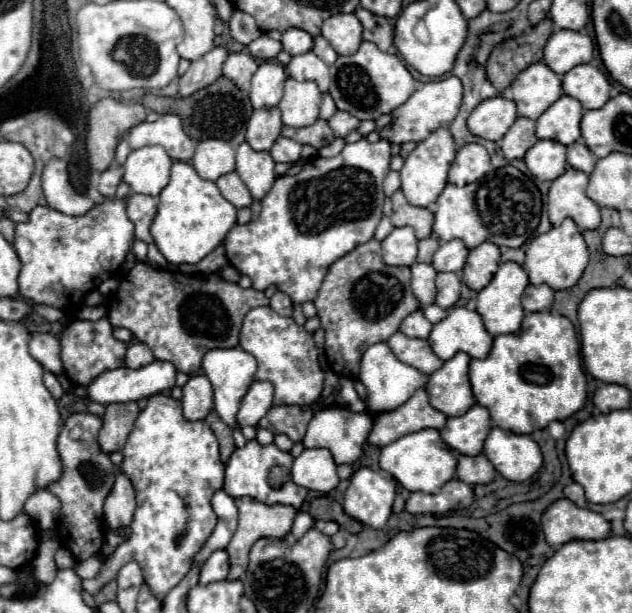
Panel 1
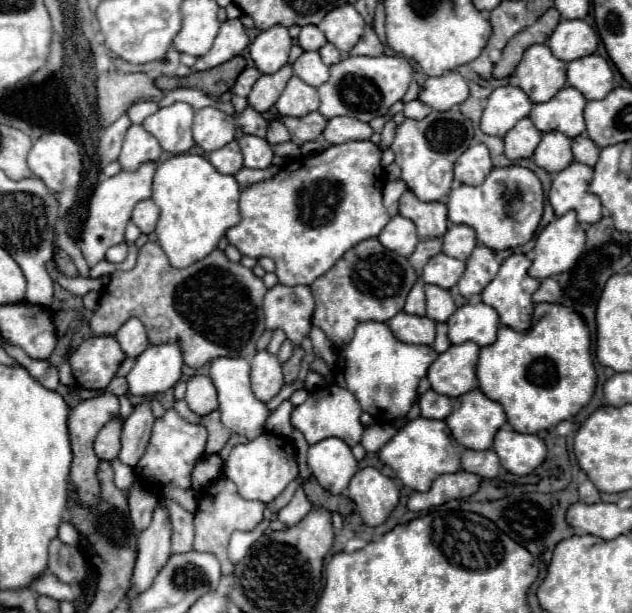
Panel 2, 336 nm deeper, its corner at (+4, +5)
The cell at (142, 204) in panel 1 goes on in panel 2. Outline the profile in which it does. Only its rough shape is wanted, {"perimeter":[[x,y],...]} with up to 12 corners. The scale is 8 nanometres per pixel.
{"perimeter":[[153,200],[135,206],[131,222],[151,234],[159,220]]}

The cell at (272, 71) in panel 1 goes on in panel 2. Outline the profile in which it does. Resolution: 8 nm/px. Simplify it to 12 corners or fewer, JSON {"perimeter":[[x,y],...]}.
{"perimeter":[[285,26],[259,32],[249,46],[261,74],[287,64],[293,40]]}

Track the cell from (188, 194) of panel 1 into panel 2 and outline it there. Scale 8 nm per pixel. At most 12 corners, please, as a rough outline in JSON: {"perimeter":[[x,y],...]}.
{"perimeter":[[199,154],[159,164],[151,200],[171,266],[241,218],[235,176]]}

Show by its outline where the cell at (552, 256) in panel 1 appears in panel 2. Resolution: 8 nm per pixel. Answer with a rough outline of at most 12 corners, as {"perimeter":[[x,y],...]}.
{"perimeter":[[575,212],[545,226],[529,274],[567,272],[585,250]]}

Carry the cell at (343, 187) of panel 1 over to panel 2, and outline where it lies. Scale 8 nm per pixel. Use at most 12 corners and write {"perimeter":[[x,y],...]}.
{"perimeter":[[345,142],[241,190],[229,244],[311,284],[391,220]]}

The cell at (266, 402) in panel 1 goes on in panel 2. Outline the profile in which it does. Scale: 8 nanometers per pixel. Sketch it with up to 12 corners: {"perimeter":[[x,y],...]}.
{"perimeter":[[275,354],[251,358],[251,386],[269,402],[283,386]]}

